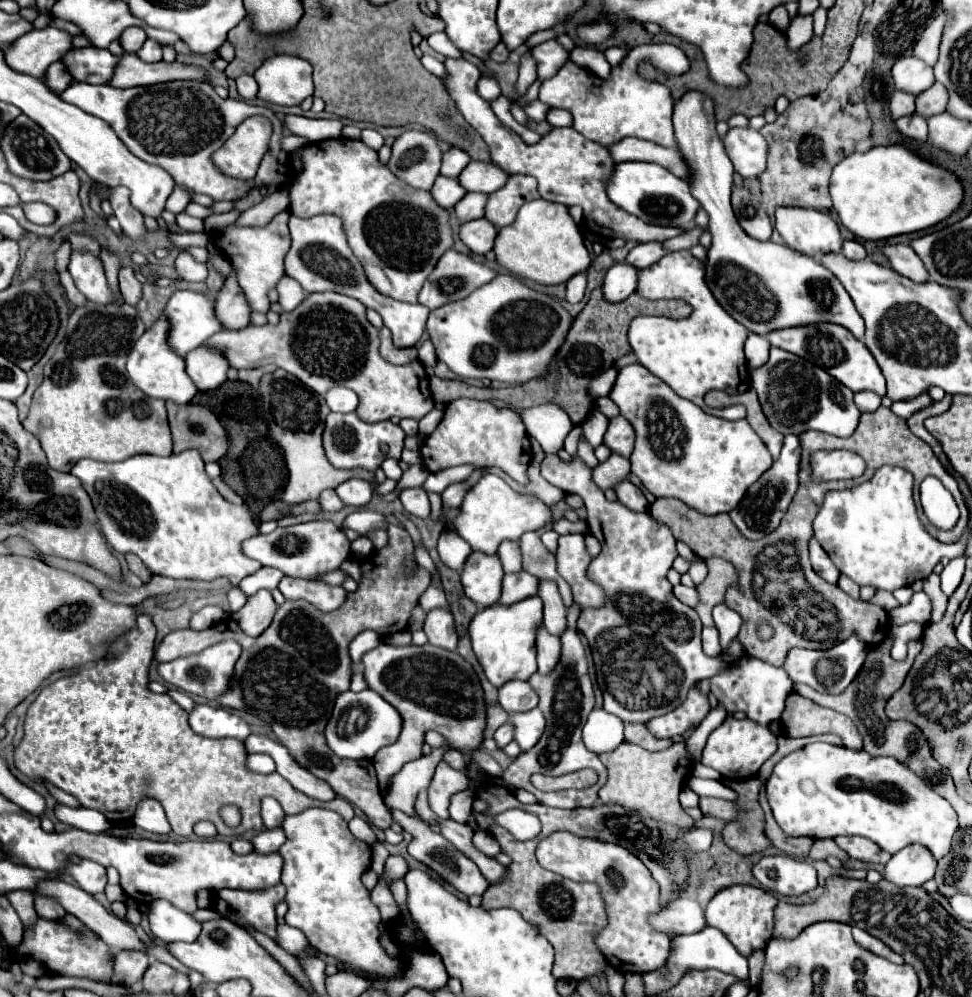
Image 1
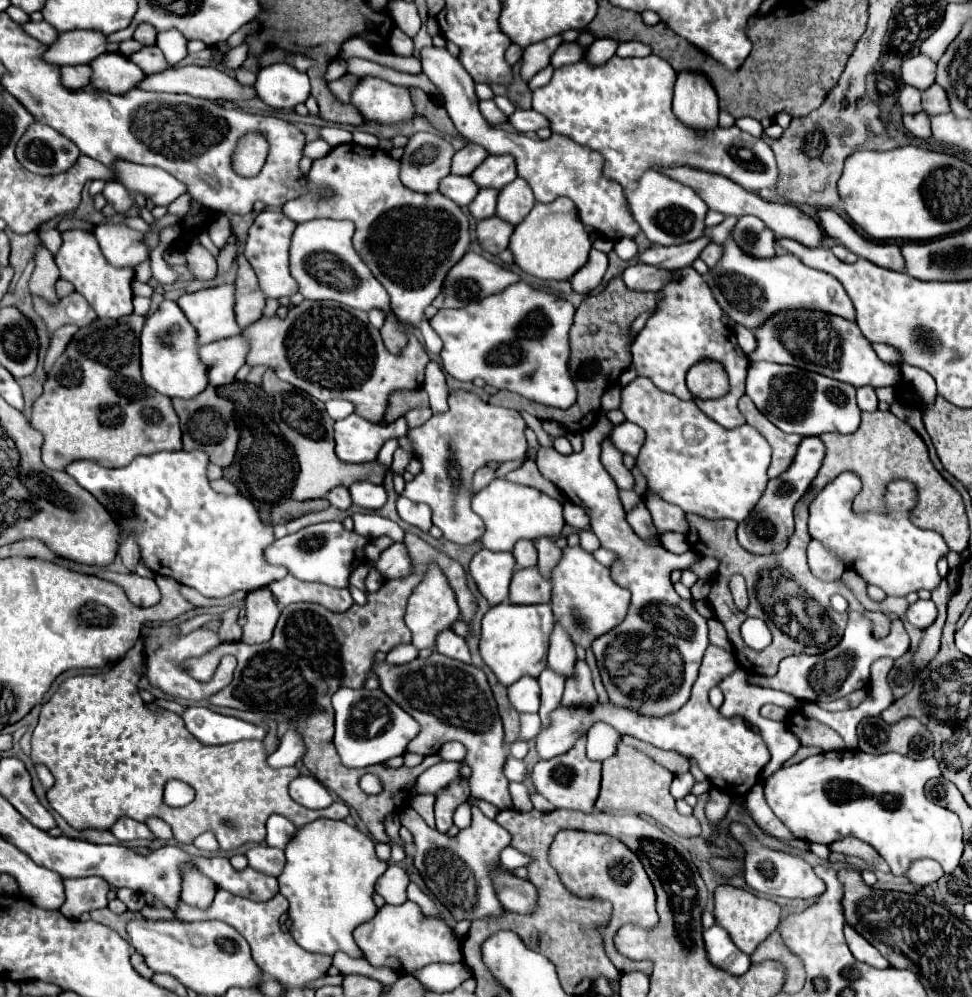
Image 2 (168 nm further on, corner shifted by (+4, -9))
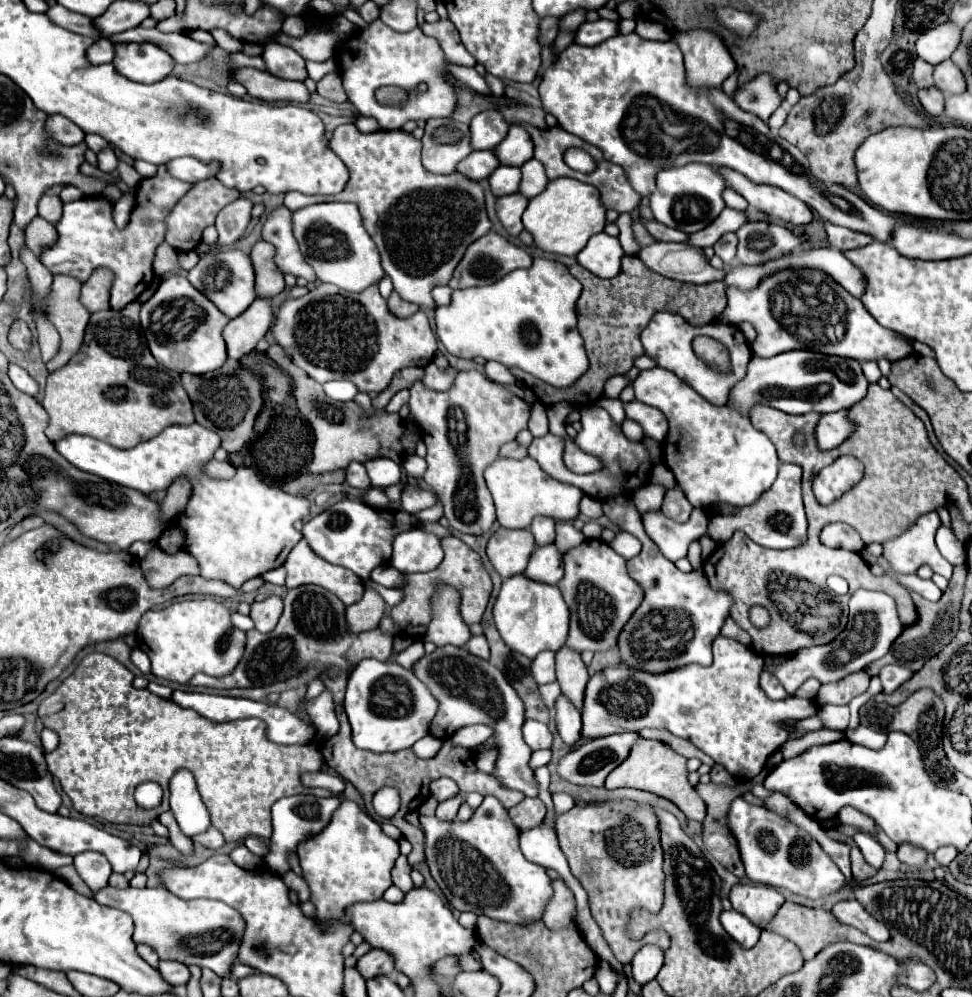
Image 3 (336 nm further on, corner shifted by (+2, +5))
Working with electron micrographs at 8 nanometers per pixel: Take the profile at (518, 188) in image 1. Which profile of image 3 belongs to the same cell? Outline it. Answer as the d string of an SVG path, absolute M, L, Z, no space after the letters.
M529 159L523 167L521 167L521 183L519 183L519 195L533 199L535 195L539 195L545 187L547 187L547 177L545 177L545 169L537 159Z

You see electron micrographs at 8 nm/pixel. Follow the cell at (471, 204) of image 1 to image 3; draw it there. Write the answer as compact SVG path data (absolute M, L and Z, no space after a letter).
M499 165L499 167L491 173L491 177L489 177L489 187L491 187L491 193L493 193L495 197L503 197L503 195L517 193L519 181L521 181L521 171L519 171L519 167Z

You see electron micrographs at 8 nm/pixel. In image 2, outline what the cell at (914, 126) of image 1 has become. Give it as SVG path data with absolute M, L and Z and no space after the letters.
M919 111L915 115L905 115L903 117L905 127L919 139L931 137L931 127L929 127L929 115L925 111Z

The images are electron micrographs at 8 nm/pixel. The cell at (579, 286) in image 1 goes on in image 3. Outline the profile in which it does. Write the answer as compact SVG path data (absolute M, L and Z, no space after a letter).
M597 233L589 243L577 253L577 263L597 277L615 277L621 269L623 249L617 237L607 233Z

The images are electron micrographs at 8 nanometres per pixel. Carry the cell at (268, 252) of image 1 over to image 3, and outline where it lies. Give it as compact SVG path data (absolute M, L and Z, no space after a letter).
M285 205L273 209L265 215L265 225L261 229L261 239L275 247L275 265L281 273L291 273L295 277L303 277L309 283L315 281L313 269L305 263L299 245L291 233L291 211Z

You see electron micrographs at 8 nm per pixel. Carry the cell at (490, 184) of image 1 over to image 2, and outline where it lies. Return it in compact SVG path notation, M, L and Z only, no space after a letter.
M489 155L473 173L471 177L479 187L495 187L503 189L507 183L517 179L517 165L511 155Z

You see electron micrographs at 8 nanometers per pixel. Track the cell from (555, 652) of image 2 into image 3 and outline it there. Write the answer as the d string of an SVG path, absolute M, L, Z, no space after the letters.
M563 645L557 651L557 681L561 685L561 691L571 699L577 709L581 709L587 679L589 673L581 659L581 653L573 653L573 649Z

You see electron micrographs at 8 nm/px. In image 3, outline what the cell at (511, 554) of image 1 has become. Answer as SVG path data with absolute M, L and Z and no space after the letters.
M535 517L529 531L533 533L533 539L535 539L537 547L553 543L553 539L555 539L555 521L549 519L549 517Z

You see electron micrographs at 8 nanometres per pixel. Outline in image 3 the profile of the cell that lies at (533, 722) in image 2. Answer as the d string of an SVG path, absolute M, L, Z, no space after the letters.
M553 681L553 683L549 683L549 685L539 687L539 691L541 691L541 701L545 701L545 707L551 709L553 703L555 703L555 697L561 693L561 687L559 687L557 681Z

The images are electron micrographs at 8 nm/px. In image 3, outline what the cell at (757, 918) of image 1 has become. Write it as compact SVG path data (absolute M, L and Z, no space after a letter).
M737 883L729 893L729 901L737 913L749 917L759 929L765 929L785 899L775 887Z

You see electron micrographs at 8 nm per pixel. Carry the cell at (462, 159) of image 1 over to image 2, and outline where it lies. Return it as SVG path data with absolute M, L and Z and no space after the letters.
M467 143L461 151L455 153L455 159L453 159L453 165L451 165L451 173L457 173L457 175L471 175L487 157L489 153L477 145L477 143Z

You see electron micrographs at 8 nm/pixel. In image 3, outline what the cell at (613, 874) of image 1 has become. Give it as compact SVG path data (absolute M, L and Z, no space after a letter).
M629 801L575 805L571 811L557 817L557 837L571 873L581 881L589 895L591 915L601 927L613 955L623 965L629 965L643 945L657 945L666 950L669 937L663 931L647 933L641 941L631 941L625 935L627 911L633 907L659 911L663 905L663 851L653 807L633 805Z

